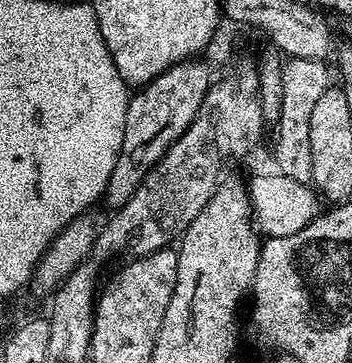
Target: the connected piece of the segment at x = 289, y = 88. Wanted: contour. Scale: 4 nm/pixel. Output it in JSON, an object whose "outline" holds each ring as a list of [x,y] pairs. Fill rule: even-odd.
{"outline":[[[289,58],[283,65],[283,108],[279,120],[275,123],[277,130],[277,143],[273,146],[273,158],[277,161],[276,169],[283,176],[291,176],[291,180],[312,183],[311,176],[311,144],[309,133],[311,132],[311,112],[319,96],[331,88],[329,82],[329,70],[324,61],[315,58]]]}

